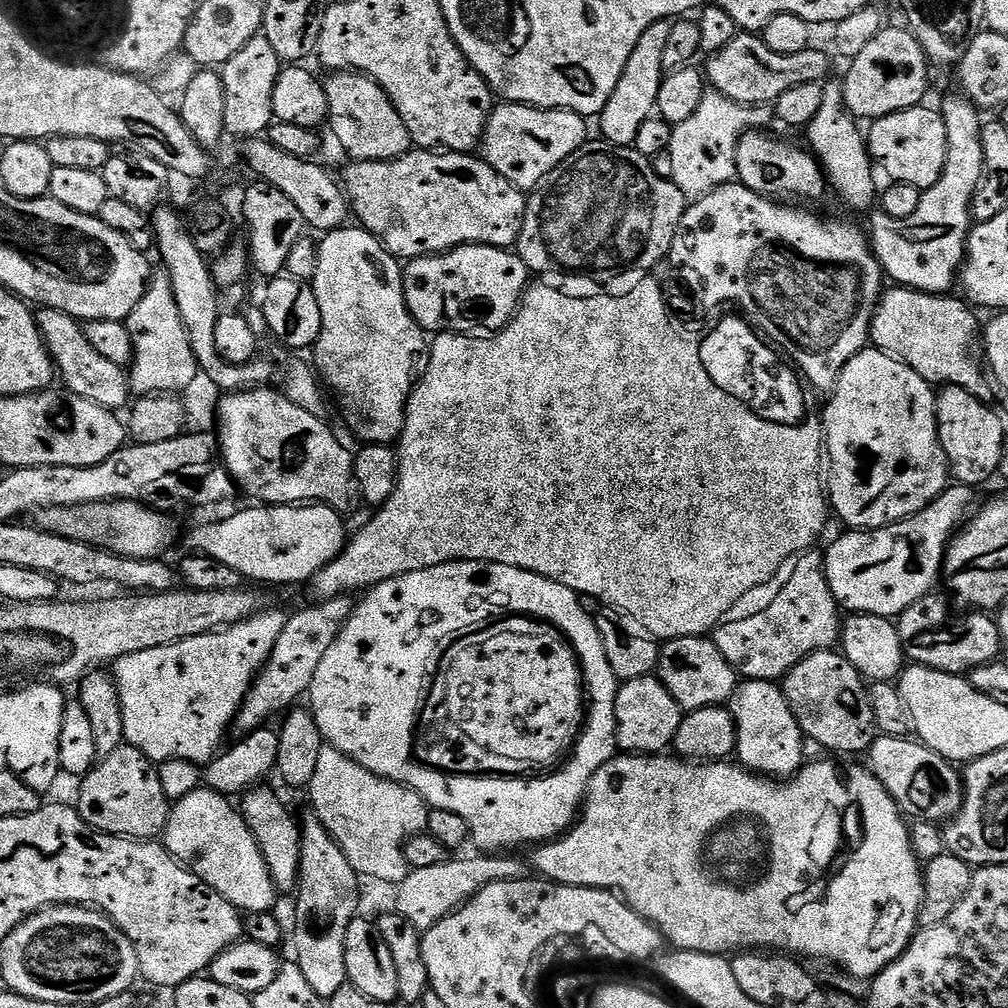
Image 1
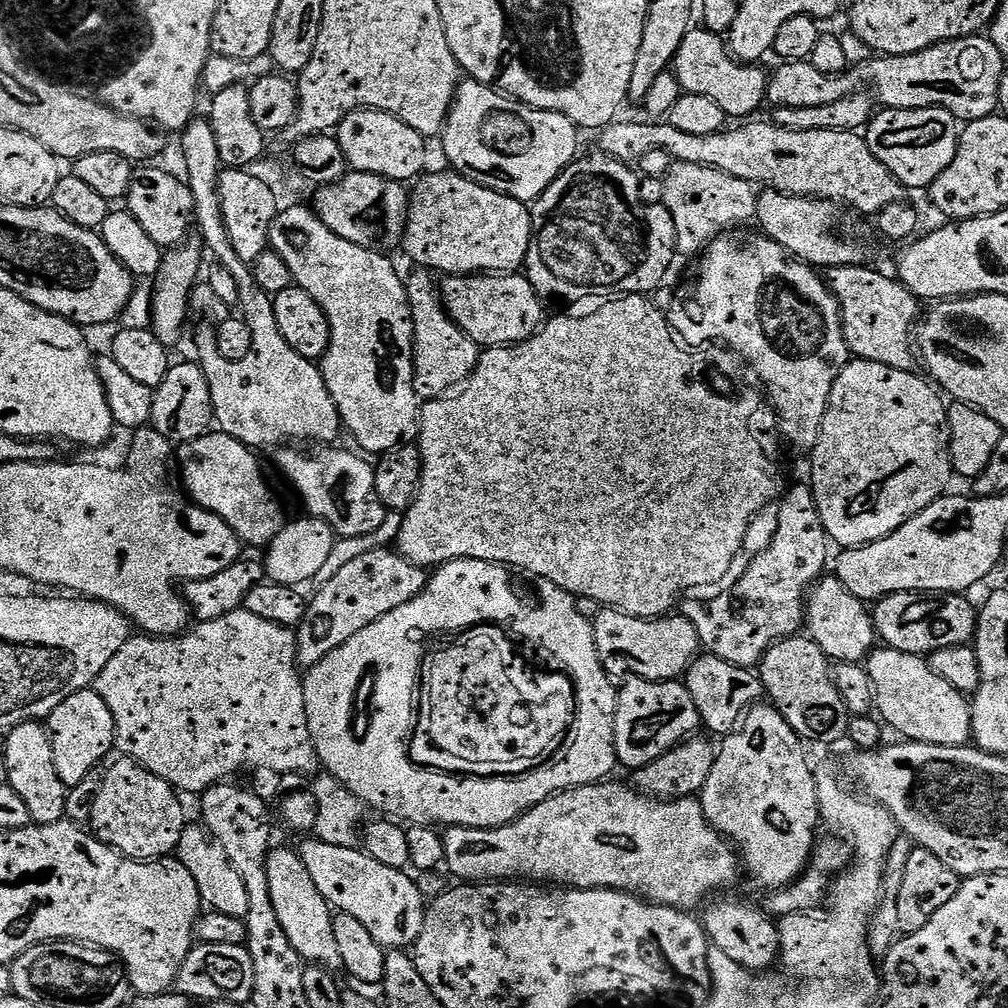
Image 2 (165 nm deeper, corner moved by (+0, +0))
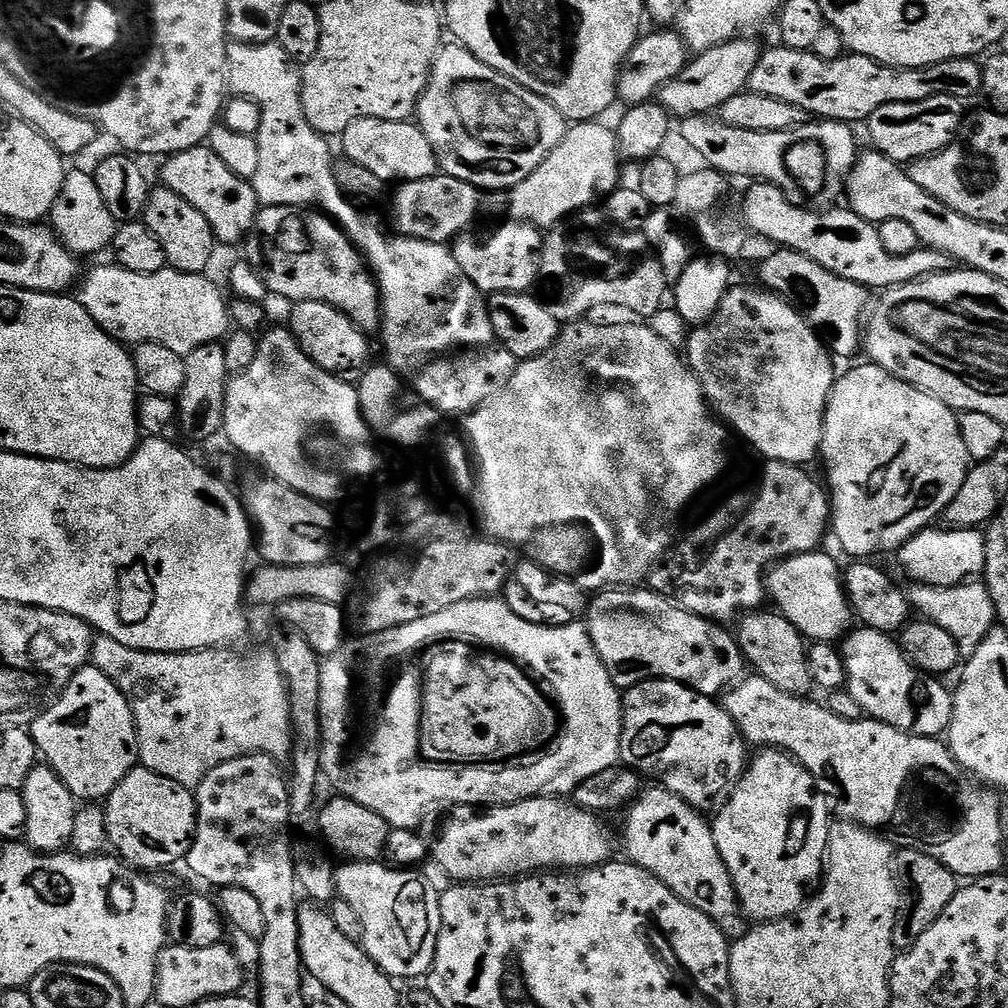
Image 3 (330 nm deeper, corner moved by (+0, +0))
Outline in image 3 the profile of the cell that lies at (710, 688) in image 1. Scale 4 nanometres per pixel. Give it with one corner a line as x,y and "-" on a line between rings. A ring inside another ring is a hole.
752,674
733,684
731,688
723,693
722,706
726,710
726,714
730,714
730,718
736,723
736,729
740,731
741,736
744,737
749,745
760,744
756,746
775,748
781,752
787,752
792,759
797,760
815,778
817,785
824,787
825,784
836,795
836,808
844,815
841,817
845,821
859,824
861,828
878,830
879,835
883,836
889,844
897,849
913,848
930,858
934,858
938,862
942,862
942,866
946,866
957,878
995,876
1003,869
1000,867
1004,864
1004,828
1000,825
1000,800
996,797
999,795
995,791
985,790
983,787
973,783
966,775
964,769
956,763
947,743
930,736
912,736
908,732
900,732
894,726
883,724
880,720
873,720
871,718
847,721
845,718
838,718
838,715
832,714
823,703
818,702
818,704
815,704
814,701
808,699
792,696
789,692
778,690
778,686
766,682
766,678

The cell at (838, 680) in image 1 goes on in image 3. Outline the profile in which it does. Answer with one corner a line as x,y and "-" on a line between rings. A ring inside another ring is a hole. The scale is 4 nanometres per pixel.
757,610
747,613
739,621
740,632
735,633
736,643
744,655
747,667
766,682
778,686
778,690
789,692
792,696
803,697
807,688
813,687
808,670
808,649
805,637
788,621
775,611

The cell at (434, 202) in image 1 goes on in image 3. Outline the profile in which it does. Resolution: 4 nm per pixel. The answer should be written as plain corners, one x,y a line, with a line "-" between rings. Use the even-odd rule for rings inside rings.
504,222
501,228
496,228
492,232
492,236
472,236
476,234
465,234
455,241
451,245
452,256
458,262
458,266
462,266
462,274
466,274
466,278
470,278
470,282
474,282
474,286
479,292
485,294
495,294
498,292
523,292
525,294
533,291
532,287
537,287
538,281
540,280
540,255
544,249
544,236
542,235
541,229
535,228
532,224
518,224
515,222

